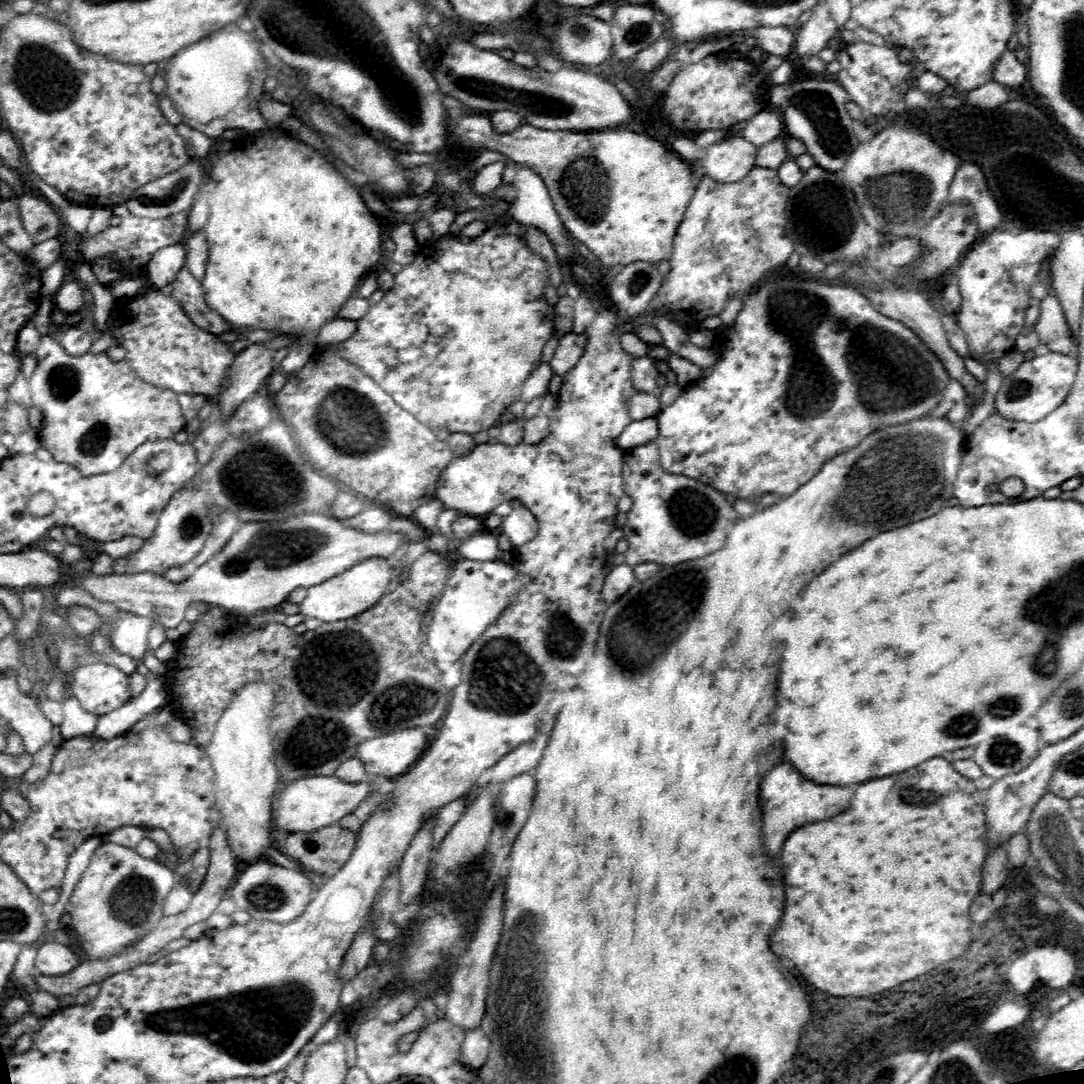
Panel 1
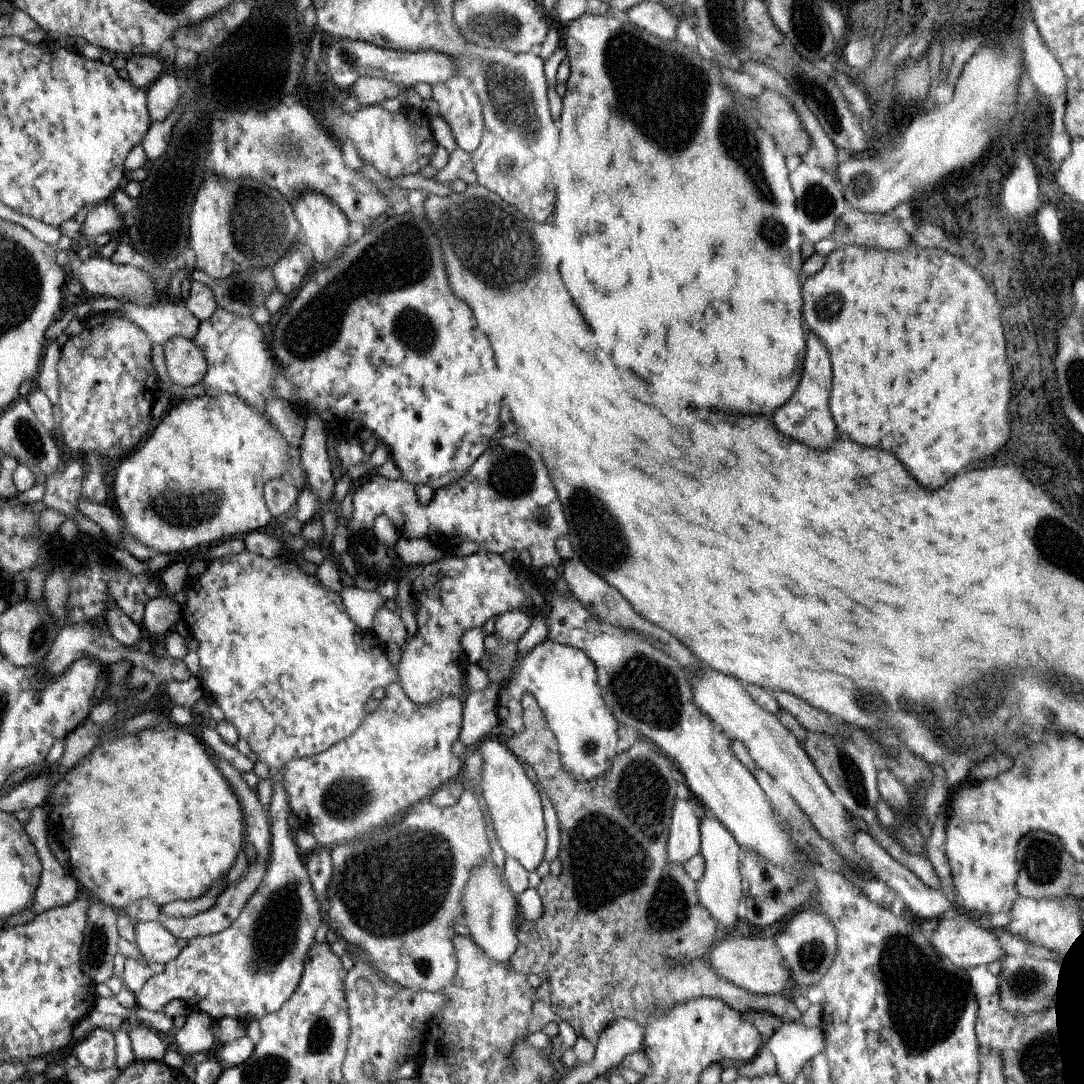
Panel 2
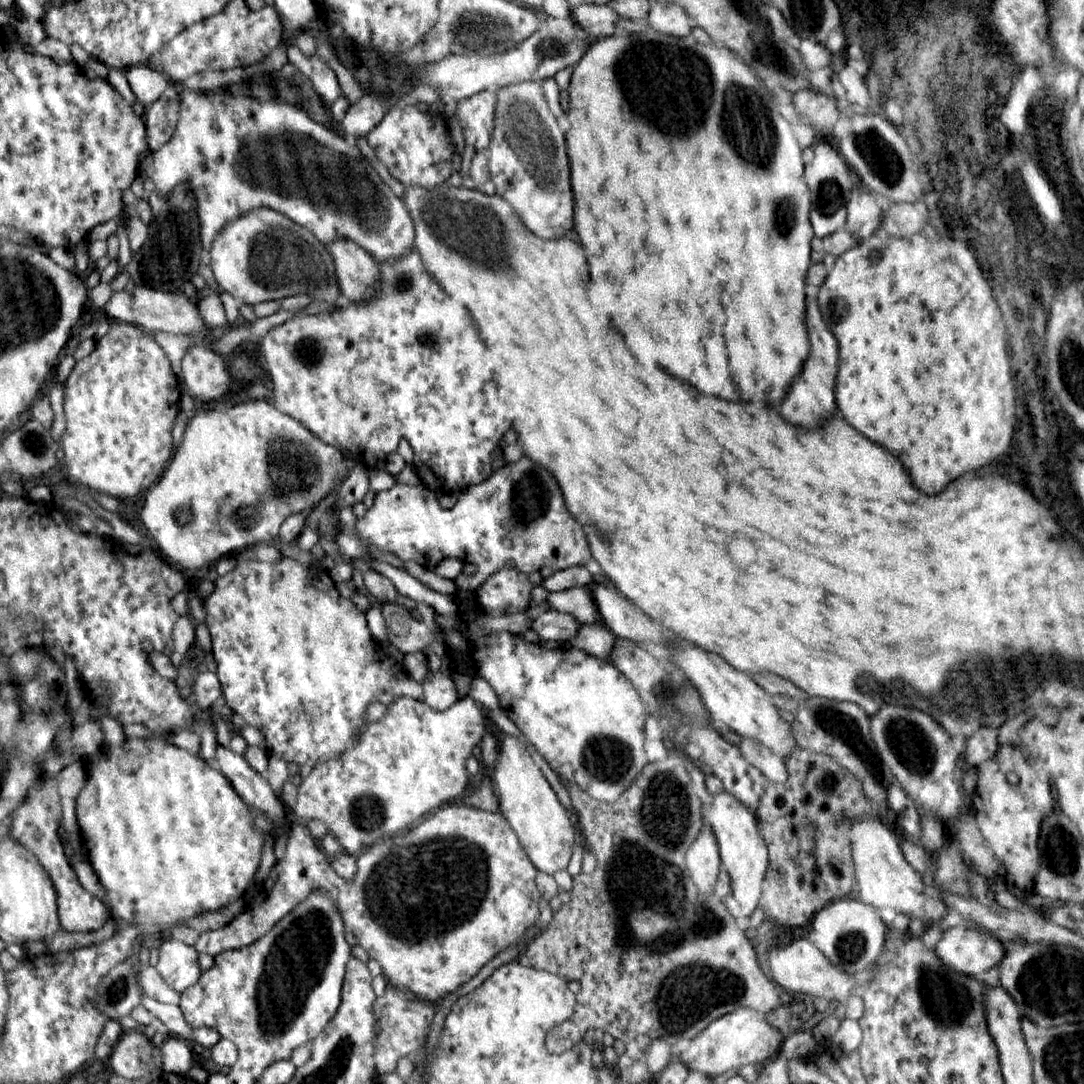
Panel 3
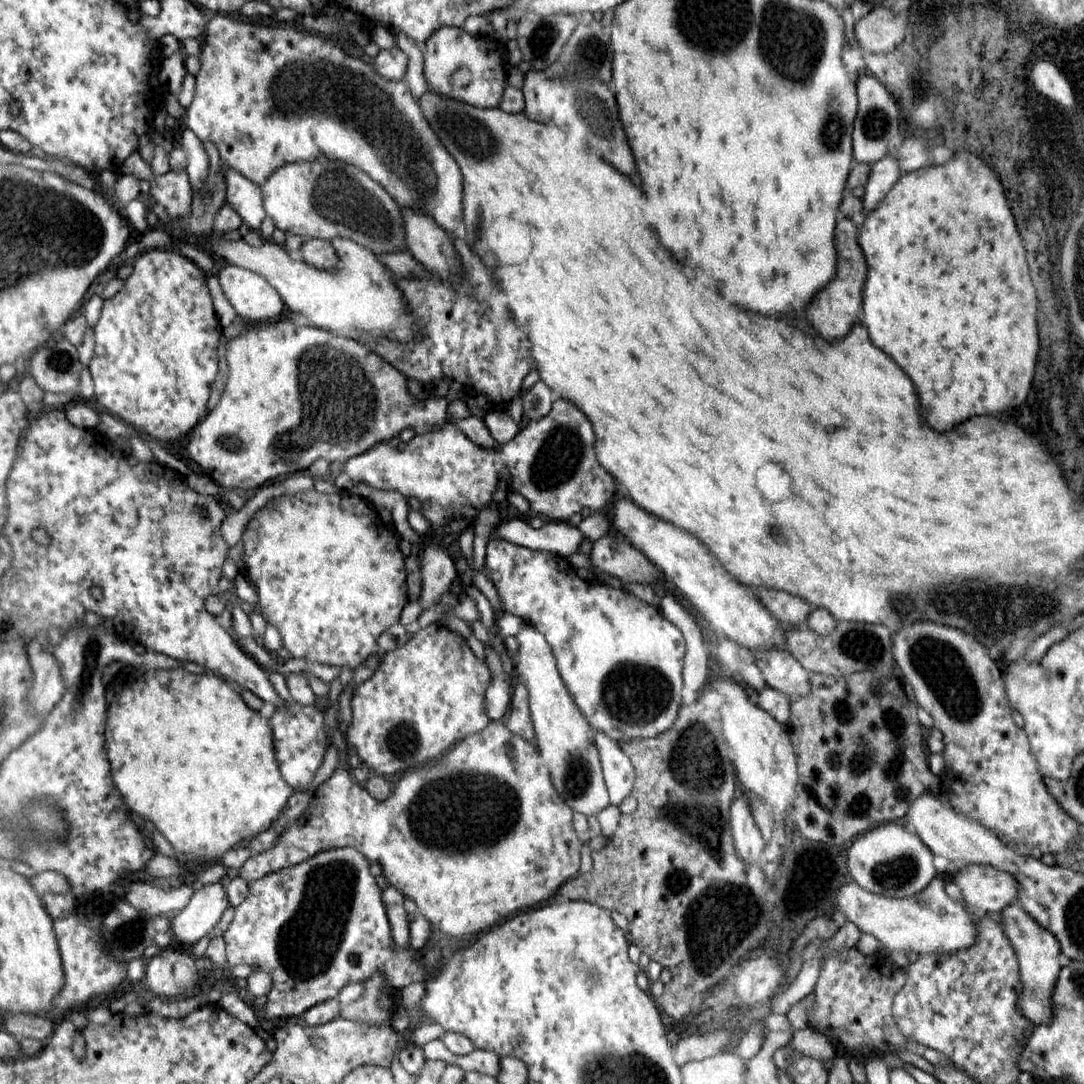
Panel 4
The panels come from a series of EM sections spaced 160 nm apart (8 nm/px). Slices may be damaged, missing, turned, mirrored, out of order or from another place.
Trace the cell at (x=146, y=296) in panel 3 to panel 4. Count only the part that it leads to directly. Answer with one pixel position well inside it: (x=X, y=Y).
(x=358, y=295)

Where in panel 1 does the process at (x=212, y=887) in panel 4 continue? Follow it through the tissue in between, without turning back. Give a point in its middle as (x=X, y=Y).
(x=165, y=264)

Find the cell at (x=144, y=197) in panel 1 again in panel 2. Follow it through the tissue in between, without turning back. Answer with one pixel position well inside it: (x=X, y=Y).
(x=102, y=937)

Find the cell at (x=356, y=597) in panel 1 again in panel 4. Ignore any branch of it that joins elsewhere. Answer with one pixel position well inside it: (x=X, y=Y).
(x=565, y=740)

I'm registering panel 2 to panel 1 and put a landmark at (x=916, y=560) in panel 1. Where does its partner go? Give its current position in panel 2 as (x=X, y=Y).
(x=604, y=260)

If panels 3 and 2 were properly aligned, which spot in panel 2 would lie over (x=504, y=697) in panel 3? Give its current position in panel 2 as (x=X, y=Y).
(x=478, y=686)

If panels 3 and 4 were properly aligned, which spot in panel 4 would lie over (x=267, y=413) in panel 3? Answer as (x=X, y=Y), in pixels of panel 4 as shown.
(x=310, y=343)

